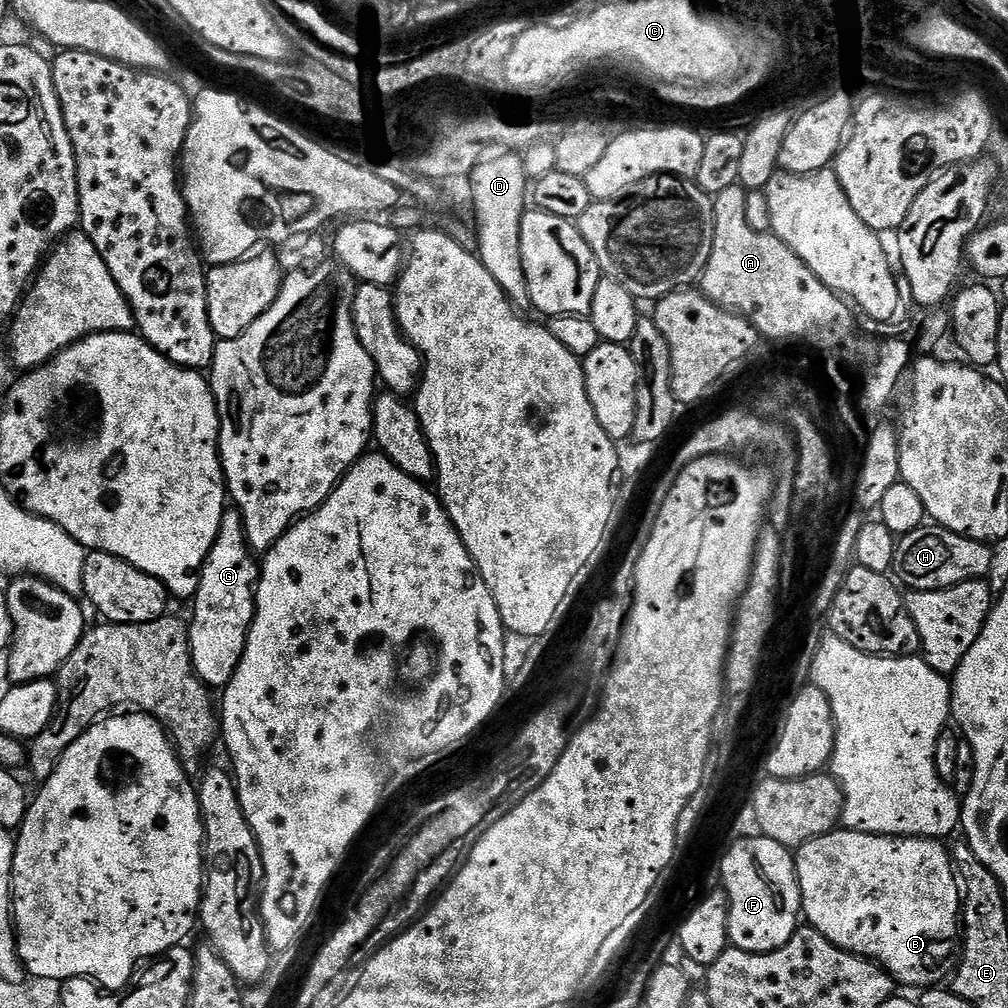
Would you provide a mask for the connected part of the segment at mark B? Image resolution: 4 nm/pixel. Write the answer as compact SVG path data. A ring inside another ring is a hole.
M833 830L824 836L819 836L795 849L796 873L800 883L800 902L802 916L816 931L842 950L852 952L855 956L862 956L865 960L872 960L880 965L897 985L909 984L915 990L927 990L939 985L944 975L947 977L953 971L954 961L958 956L958 945L962 940L962 917L960 905L962 903L962 889L958 883L956 869L952 863L949 849L943 848L941 841L927 836L875 836L869 832L854 832L851 830Z

